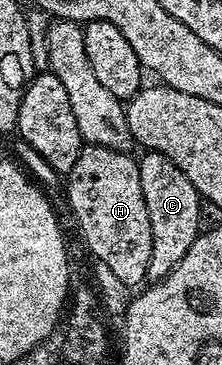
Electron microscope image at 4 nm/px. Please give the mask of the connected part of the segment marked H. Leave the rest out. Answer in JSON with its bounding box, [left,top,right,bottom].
[65,146,152,289]

